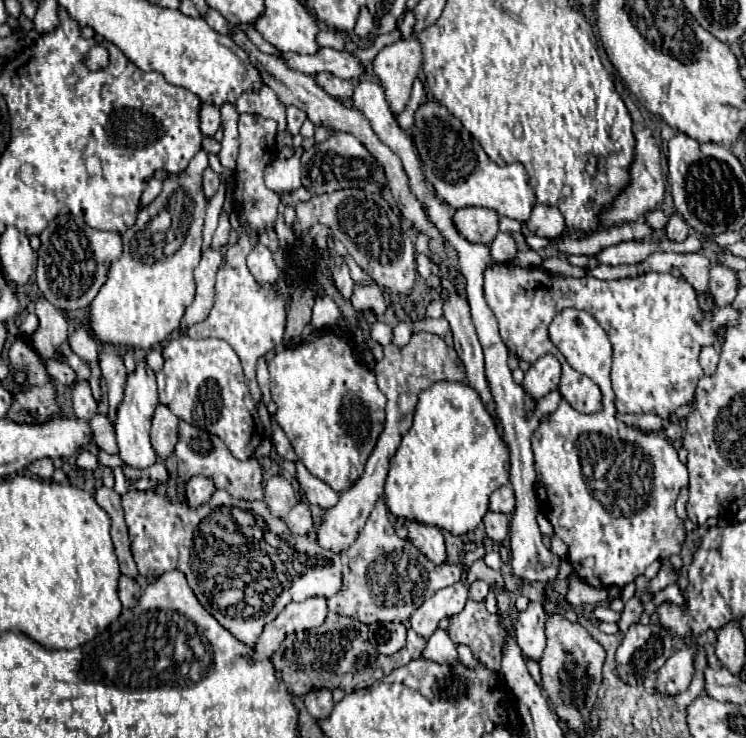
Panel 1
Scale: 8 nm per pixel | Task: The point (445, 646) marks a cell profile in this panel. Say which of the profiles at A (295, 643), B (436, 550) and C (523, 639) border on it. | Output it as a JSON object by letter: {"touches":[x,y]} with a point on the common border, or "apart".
{"A":{"touches":[424,648]},"B":"apart","C":"apart"}

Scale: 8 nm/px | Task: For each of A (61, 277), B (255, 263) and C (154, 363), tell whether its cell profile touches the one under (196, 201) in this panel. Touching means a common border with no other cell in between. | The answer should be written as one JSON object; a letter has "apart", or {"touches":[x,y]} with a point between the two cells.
{"A":{"touches":[109,269]},"B":"apart","C":{"touches":[150,349]}}

